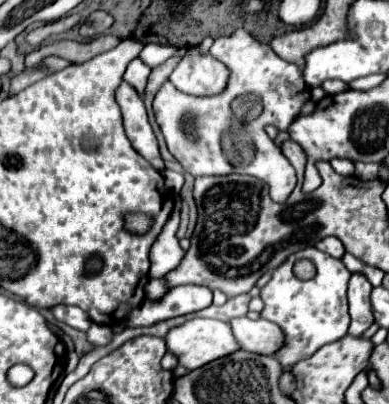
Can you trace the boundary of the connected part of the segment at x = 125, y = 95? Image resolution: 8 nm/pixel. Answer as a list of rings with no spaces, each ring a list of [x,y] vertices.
[[[121,83],[117,93],[117,103],[121,107],[121,115],[123,115],[123,127],[125,133],[131,141],[131,145],[135,147],[137,153],[141,153],[157,171],[163,171],[163,159],[159,155],[159,147],[157,147],[157,139],[153,135],[153,129],[147,121],[147,111],[143,105],[143,99],[139,97],[139,93],[129,85],[129,83]]]

